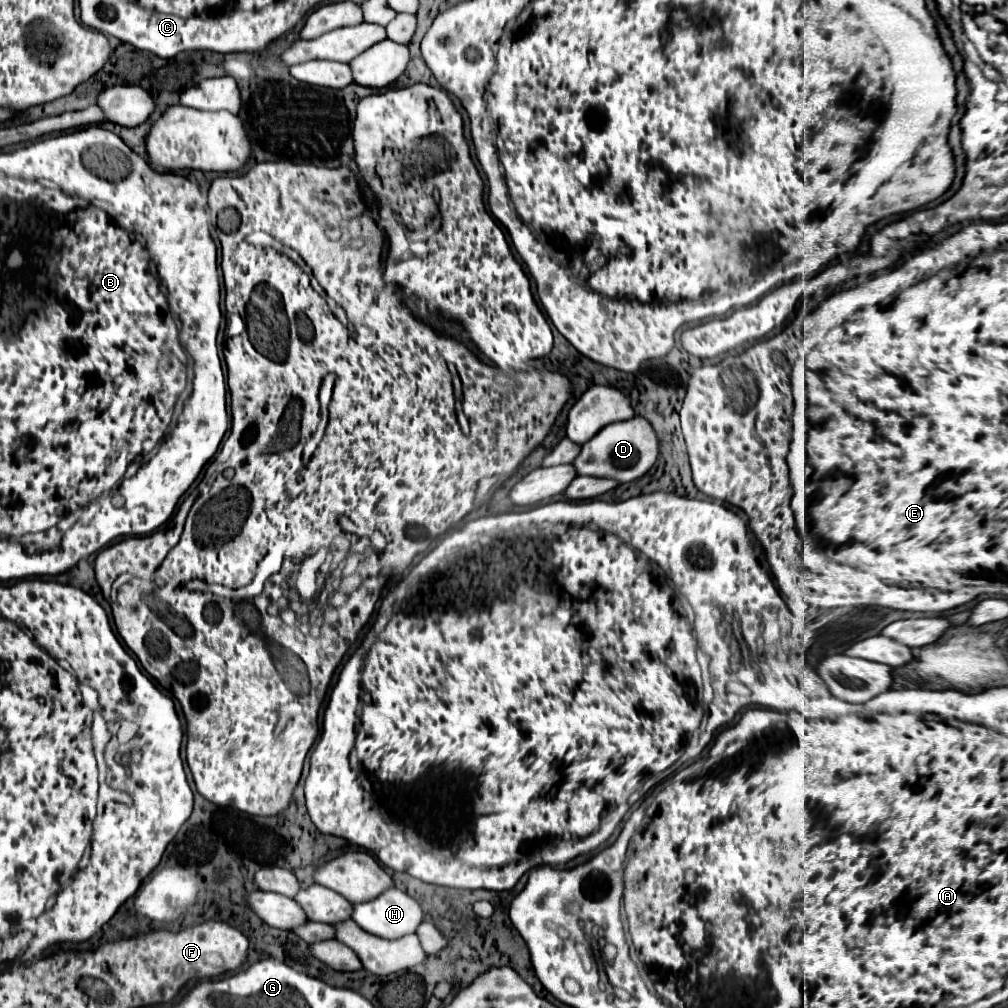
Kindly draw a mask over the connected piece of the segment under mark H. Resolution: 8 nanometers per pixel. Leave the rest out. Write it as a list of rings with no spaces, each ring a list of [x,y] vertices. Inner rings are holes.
[[[390,888],[376,900],[354,904],[352,918],[366,932],[394,940],[414,934],[418,924],[422,924],[424,912],[406,892]]]

